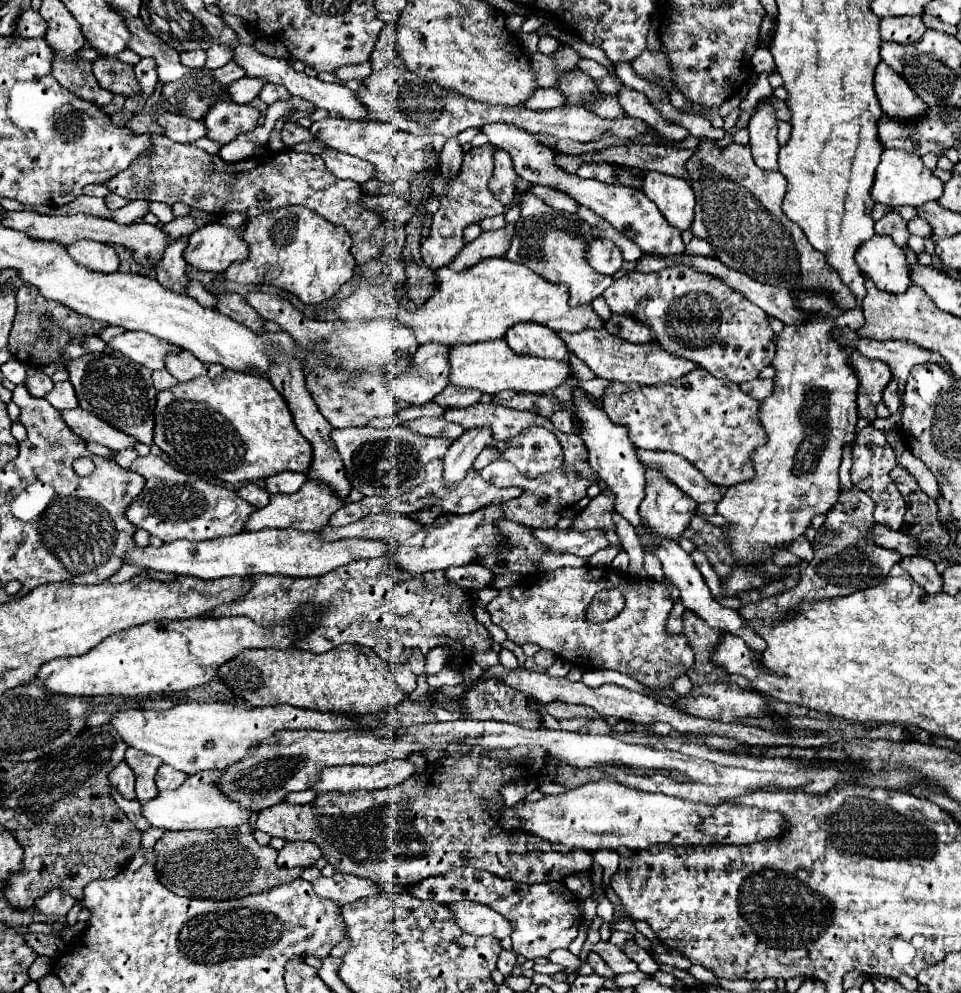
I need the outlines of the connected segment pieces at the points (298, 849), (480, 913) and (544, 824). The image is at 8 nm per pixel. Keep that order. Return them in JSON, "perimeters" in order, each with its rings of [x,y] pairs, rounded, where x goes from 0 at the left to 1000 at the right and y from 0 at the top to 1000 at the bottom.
{"perimeters":[[[[307,847],[297,849],[290,857],[288,871],[290,873],[324,873],[334,863],[334,855],[322,847]]],[[[471,909],[467,911],[467,915],[473,921],[480,938],[488,942],[513,942],[517,946],[525,946],[532,942],[532,930],[523,921],[517,921],[517,917],[501,909]]],[[[625,784],[617,789],[602,791],[584,801],[571,801],[557,809],[542,807],[536,815],[525,813],[521,821],[521,831],[525,835],[544,835],[573,849],[586,849],[592,853],[623,857],[652,853],[657,857],[673,855],[675,851],[696,849],[696,851],[779,851],[786,847],[796,847],[813,843],[819,829],[813,819],[792,817],[788,813],[752,809],[738,813],[732,809],[717,809],[713,805],[673,799],[650,793],[642,787]]]]}

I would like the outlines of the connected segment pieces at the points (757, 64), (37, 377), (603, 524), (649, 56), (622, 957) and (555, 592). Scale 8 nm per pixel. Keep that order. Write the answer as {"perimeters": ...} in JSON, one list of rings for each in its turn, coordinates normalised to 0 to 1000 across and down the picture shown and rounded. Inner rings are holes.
{"perimeters":[[[[792,47],[786,51],[784,59],[781,59],[781,65],[788,74],[802,74],[806,72],[806,63],[804,63],[804,55],[800,53],[798,47]]],[[[30,372],[28,374],[28,392],[34,400],[47,400],[55,392],[55,384],[51,378],[47,378],[41,372]]],[[[627,496],[623,501],[615,503],[615,507],[607,513],[607,517],[598,521],[594,533],[602,533],[602,535],[609,535],[609,533],[627,533],[632,537],[634,547],[636,549],[644,549],[644,541],[642,541],[640,529],[636,525],[638,507],[640,507],[640,501],[636,496]]],[[[686,49],[684,53],[677,53],[677,51],[671,51],[669,55],[665,55],[661,61],[659,61],[659,69],[677,82],[677,76],[686,76],[690,78],[690,82],[696,82],[698,84],[698,72],[696,72],[696,57],[692,57],[692,51]]],[[[623,948],[617,956],[617,960],[621,960],[638,978],[642,980],[659,980],[663,978],[663,970],[659,970],[642,952],[638,950],[627,950]]],[[[615,569],[563,577],[548,589],[521,593],[519,601],[507,609],[511,625],[521,629],[534,648],[557,648],[607,674],[642,674],[673,692],[698,692],[700,684],[713,680],[721,670],[715,644],[692,635],[698,613],[700,603],[690,587]],[[636,591],[650,599],[652,609],[648,615],[627,627],[611,625],[609,615],[619,597]]]]}

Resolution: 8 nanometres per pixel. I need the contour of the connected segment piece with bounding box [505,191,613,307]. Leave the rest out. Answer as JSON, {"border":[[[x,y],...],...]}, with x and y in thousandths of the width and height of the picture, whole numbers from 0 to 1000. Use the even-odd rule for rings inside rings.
{"border":[[[553,192],[540,196],[540,208],[542,208],[542,219],[536,225],[534,243],[525,257],[530,263],[548,267],[557,275],[563,275],[573,285],[590,285],[594,291],[592,305],[596,309],[613,307],[619,299],[623,299],[638,285],[638,279],[617,273],[613,269],[613,265],[609,263],[609,245],[613,245],[617,241],[615,233],[613,233],[613,225],[600,221],[600,217],[578,212],[575,208],[571,208],[563,200],[559,200]],[[578,223],[584,223],[582,231],[563,233],[563,229],[575,229]]]}

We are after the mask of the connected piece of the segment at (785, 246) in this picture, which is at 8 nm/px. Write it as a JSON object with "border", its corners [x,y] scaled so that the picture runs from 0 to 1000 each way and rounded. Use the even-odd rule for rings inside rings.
{"border":[[[732,140],[727,146],[725,156],[721,156],[715,162],[715,172],[721,180],[721,192],[723,192],[723,221],[719,227],[719,233],[723,239],[734,241],[742,249],[746,249],[746,261],[750,261],[757,269],[773,273],[781,281],[788,281],[792,285],[802,285],[809,289],[817,289],[819,293],[834,293],[834,291],[858,291],[865,295],[869,305],[875,309],[890,309],[888,295],[877,287],[873,277],[861,269],[858,259],[852,257],[846,249],[842,249],[842,243],[838,241],[834,229],[829,229],[815,212],[815,196],[819,182],[811,172],[794,172],[786,166],[781,160],[781,150],[777,146],[765,146],[750,150],[740,140]]]}

